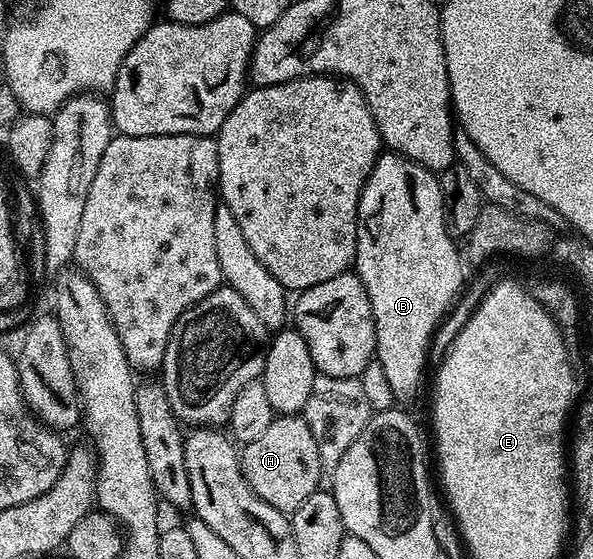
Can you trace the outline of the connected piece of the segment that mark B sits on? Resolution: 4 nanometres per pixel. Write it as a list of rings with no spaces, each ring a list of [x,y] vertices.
[[[379,155],[360,193],[358,240],[352,267],[372,305],[376,361],[384,365],[384,374],[392,384],[395,400],[410,399],[417,393],[426,371],[426,357],[431,354],[434,333],[463,290],[464,271],[460,267],[458,249],[459,244],[455,236],[448,233],[444,221],[444,197],[440,193],[438,175],[402,155]]]

